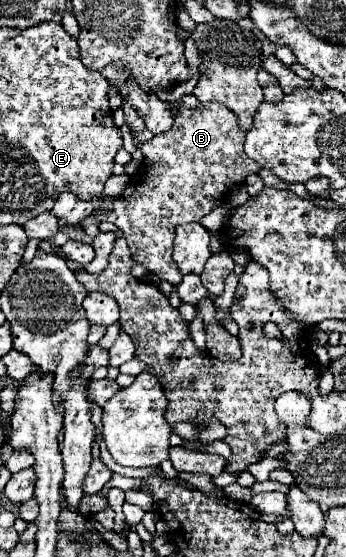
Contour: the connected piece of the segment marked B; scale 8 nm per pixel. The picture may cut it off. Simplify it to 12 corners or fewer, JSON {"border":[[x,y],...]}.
{"border":[[223,104],[134,140],[143,168],[99,222],[179,284],[175,226],[257,172]]}

